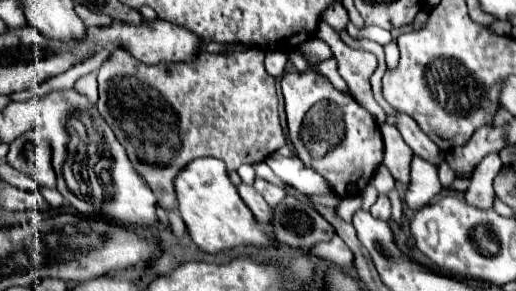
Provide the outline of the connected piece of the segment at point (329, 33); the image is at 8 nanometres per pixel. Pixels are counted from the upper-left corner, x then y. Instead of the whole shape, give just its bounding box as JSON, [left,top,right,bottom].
[316,21,387,125]

